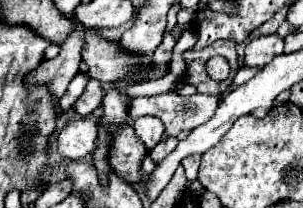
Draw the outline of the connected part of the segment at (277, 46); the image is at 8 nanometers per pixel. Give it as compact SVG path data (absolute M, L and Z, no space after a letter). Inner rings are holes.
M266 35L252 39L246 45L246 57L244 57L244 67L252 69L264 69L274 57L284 53L284 39L278 35Z

